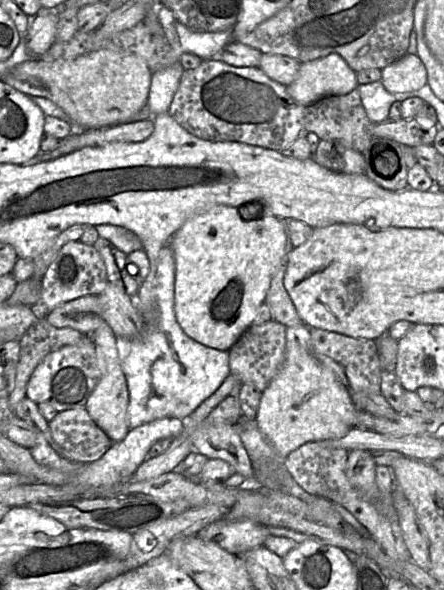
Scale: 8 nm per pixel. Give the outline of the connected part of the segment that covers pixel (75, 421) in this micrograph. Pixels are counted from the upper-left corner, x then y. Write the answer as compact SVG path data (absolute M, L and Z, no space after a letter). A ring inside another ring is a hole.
M84 407L57 412L48 427L58 451L73 462L94 462L112 443Z

